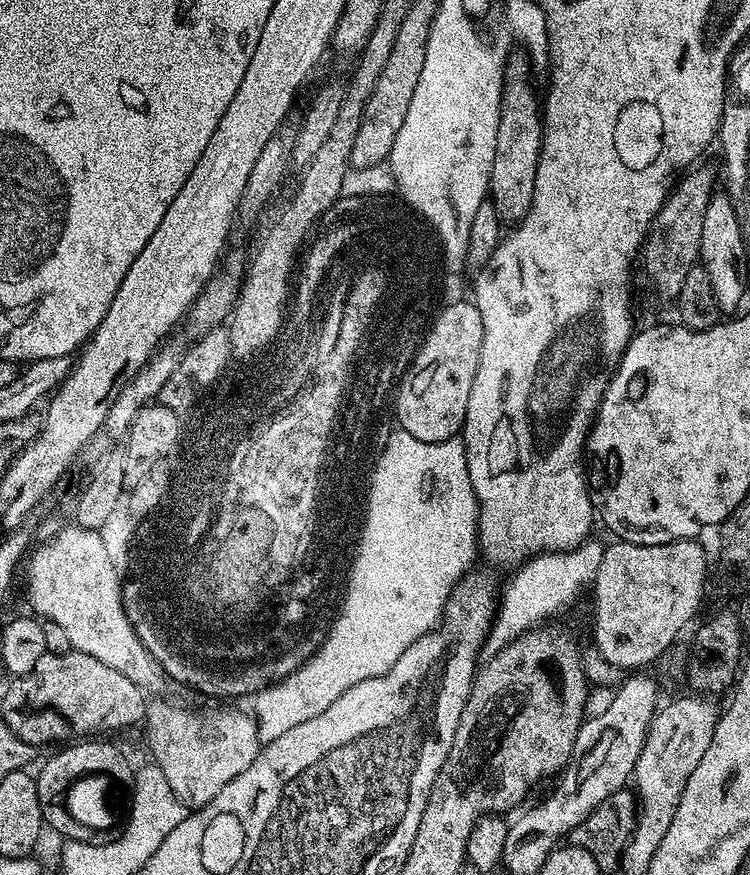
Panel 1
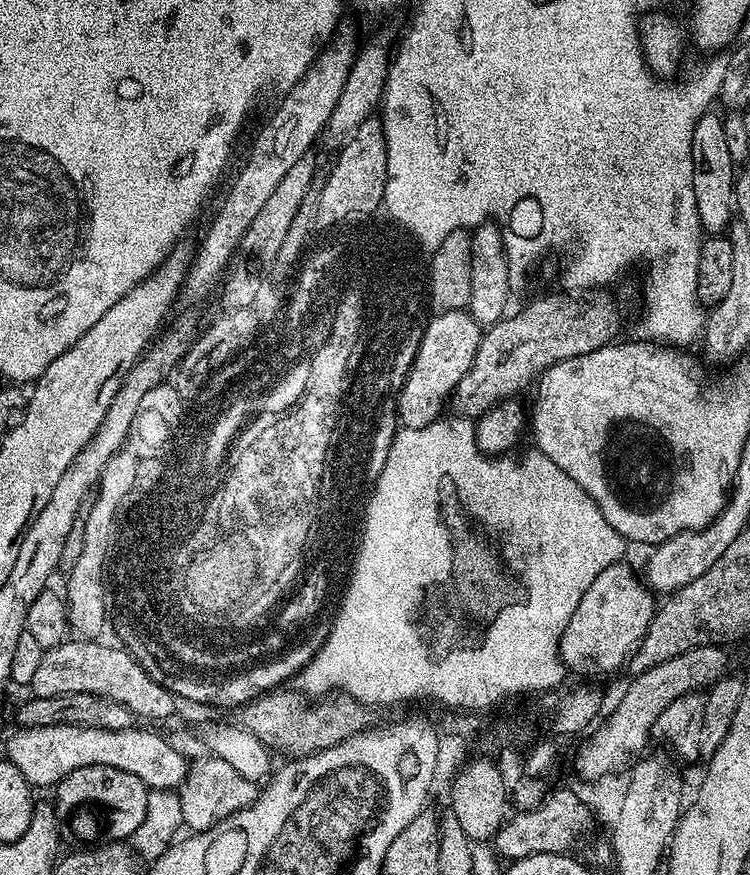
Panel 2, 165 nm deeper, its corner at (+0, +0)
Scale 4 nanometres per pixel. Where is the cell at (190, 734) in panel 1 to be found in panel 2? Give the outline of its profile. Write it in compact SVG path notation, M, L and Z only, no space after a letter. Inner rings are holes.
M219 758L211 759L200 760L197 764L193 763L188 769L183 784L178 789L182 802L184 828L193 833L208 832L215 828L228 816L241 812L243 808L249 808L258 795L257 785L242 778L238 774L238 770L234 770L234 766L230 766L230 762Z

